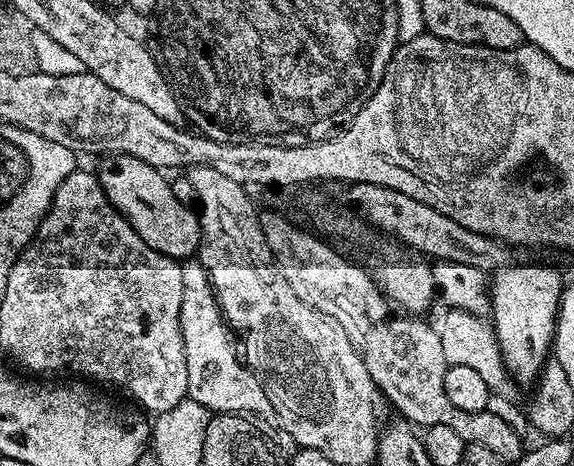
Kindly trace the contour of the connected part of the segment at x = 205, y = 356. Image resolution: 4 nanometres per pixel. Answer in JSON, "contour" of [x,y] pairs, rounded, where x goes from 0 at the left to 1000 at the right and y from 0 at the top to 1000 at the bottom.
{"contour":[[[343,554],[324,556],[315,567],[315,579],[319,652],[315,652],[314,704],[321,723],[328,852],[348,869],[361,871],[371,888],[387,884],[432,888],[456,912],[458,908],[481,912],[479,871],[472,871],[472,861],[455,833],[455,818],[432,783],[423,779],[415,749],[413,755],[409,751],[404,706],[385,674],[361,579]]]}

